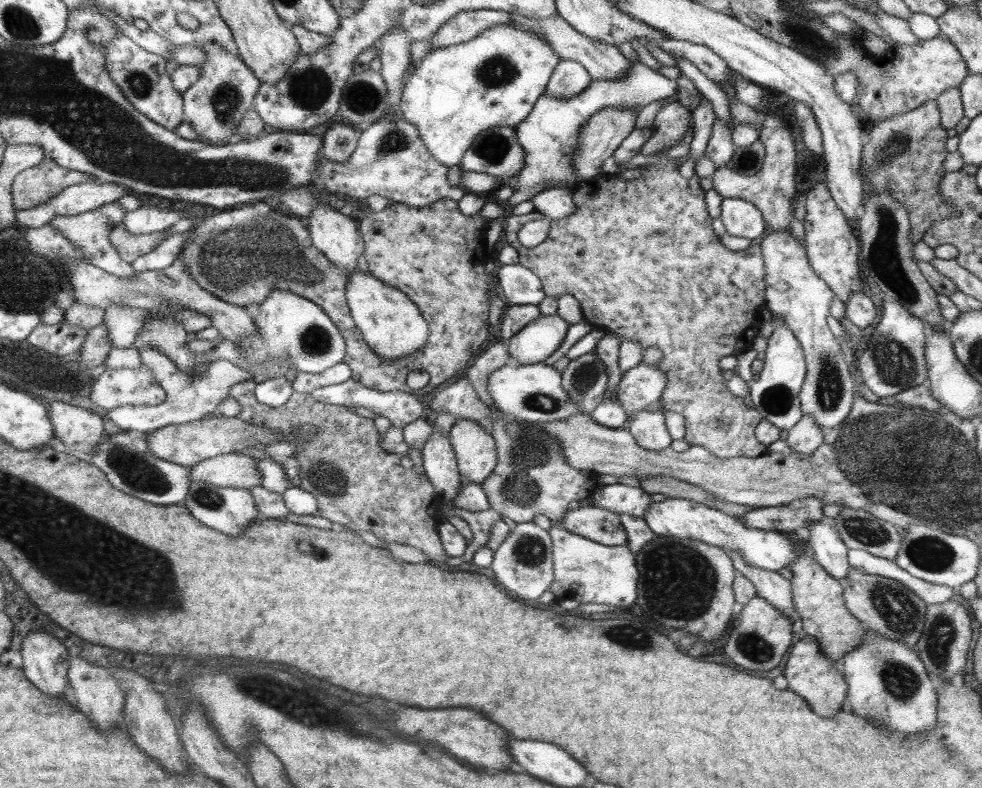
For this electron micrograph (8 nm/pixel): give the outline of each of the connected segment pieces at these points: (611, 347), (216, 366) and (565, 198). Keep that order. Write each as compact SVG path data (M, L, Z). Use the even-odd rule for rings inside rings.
M606 332L604 335L602 343L596 345L596 355L598 355L598 359L600 359L600 363L604 363L606 365L606 371L608 371L608 388L606 388L606 392L604 394L604 400L610 399L612 397L612 393L614 393L614 389L616 389L616 385L619 384L621 379L621 371L620 371L620 357L618 354L620 352L620 344L624 342L622 337L618 337L618 335L614 333Z
M146 346L146 348L138 351L138 354L140 354L141 364L152 369L154 384L158 384L158 388L164 390L167 400L164 403L152 406L149 404L141 404L140 406L125 404L107 411L110 420L127 433L145 432L148 434L166 425L186 424L187 422L202 420L207 414L217 412L219 404L230 395L232 386L247 377L246 370L240 369L232 362L218 360L210 363L208 370L201 377L192 380L188 375L176 369L172 361L160 351L154 349L154 346Z
M554 187L543 190L531 200L535 210L551 220L570 216L576 210L572 196L573 191L568 187Z

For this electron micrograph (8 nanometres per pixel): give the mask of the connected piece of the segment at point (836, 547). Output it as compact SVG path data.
M813 520L803 532L814 551L816 560L830 576L841 581L851 569L847 559L849 549L832 525Z

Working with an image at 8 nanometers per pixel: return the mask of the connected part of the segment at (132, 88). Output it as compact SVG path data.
M121 33L109 42L105 51L105 65L110 78L144 116L170 131L175 131L183 123L183 96L172 84L164 57L144 50Z

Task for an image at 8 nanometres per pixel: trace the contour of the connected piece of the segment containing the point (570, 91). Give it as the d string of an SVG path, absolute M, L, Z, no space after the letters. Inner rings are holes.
M560 59L545 92L557 98L570 98L588 88L592 81L591 75L579 62Z

